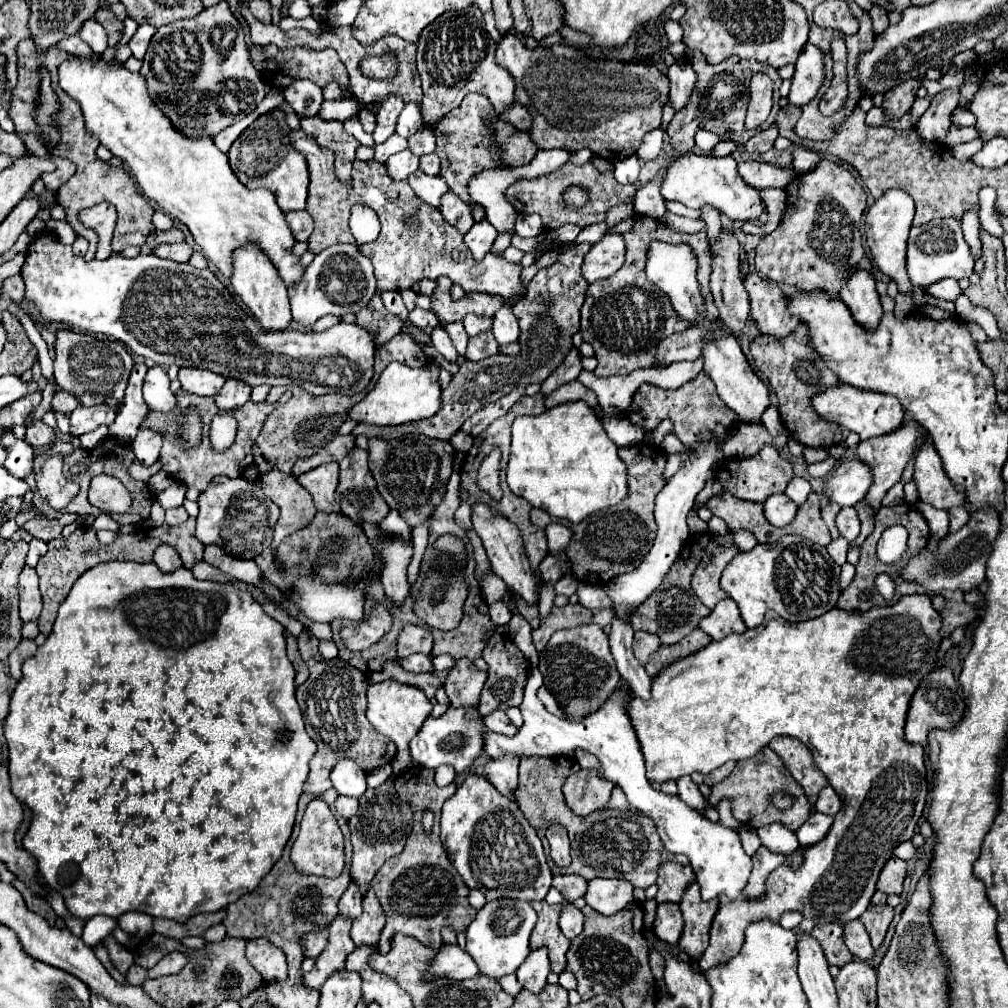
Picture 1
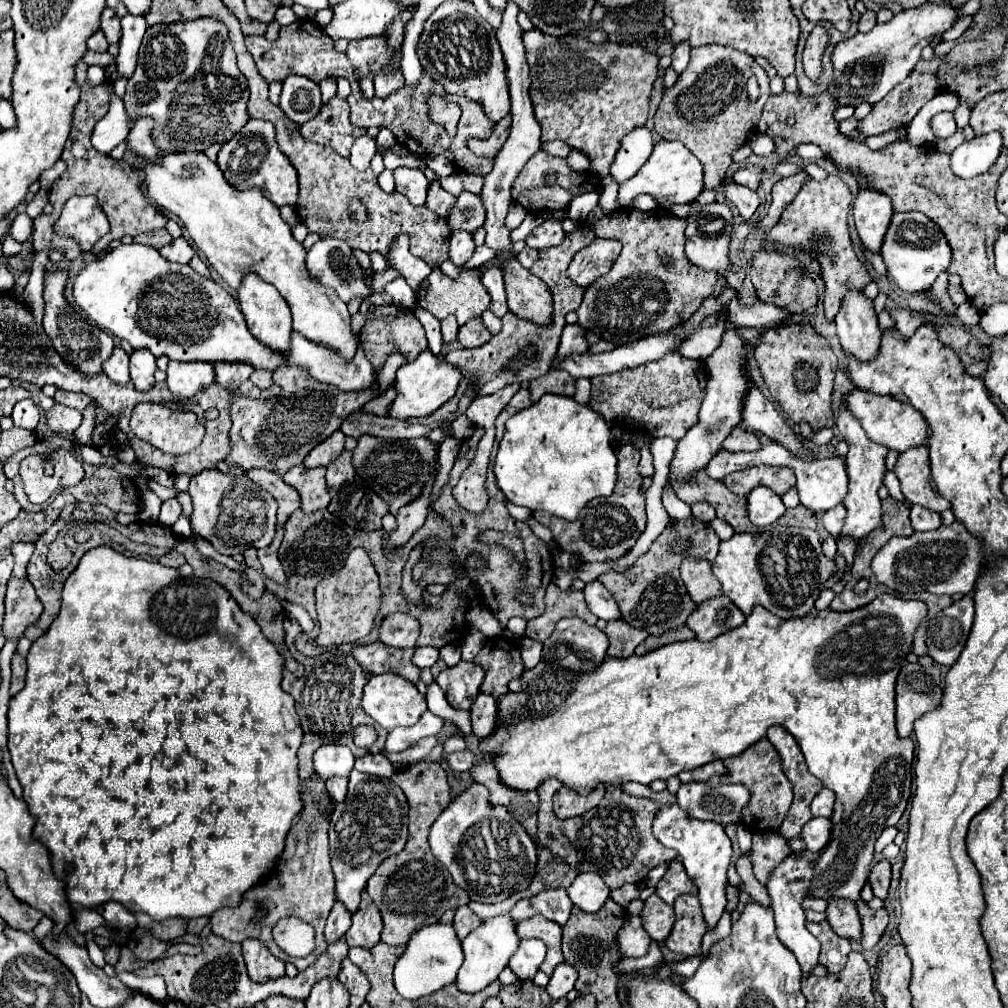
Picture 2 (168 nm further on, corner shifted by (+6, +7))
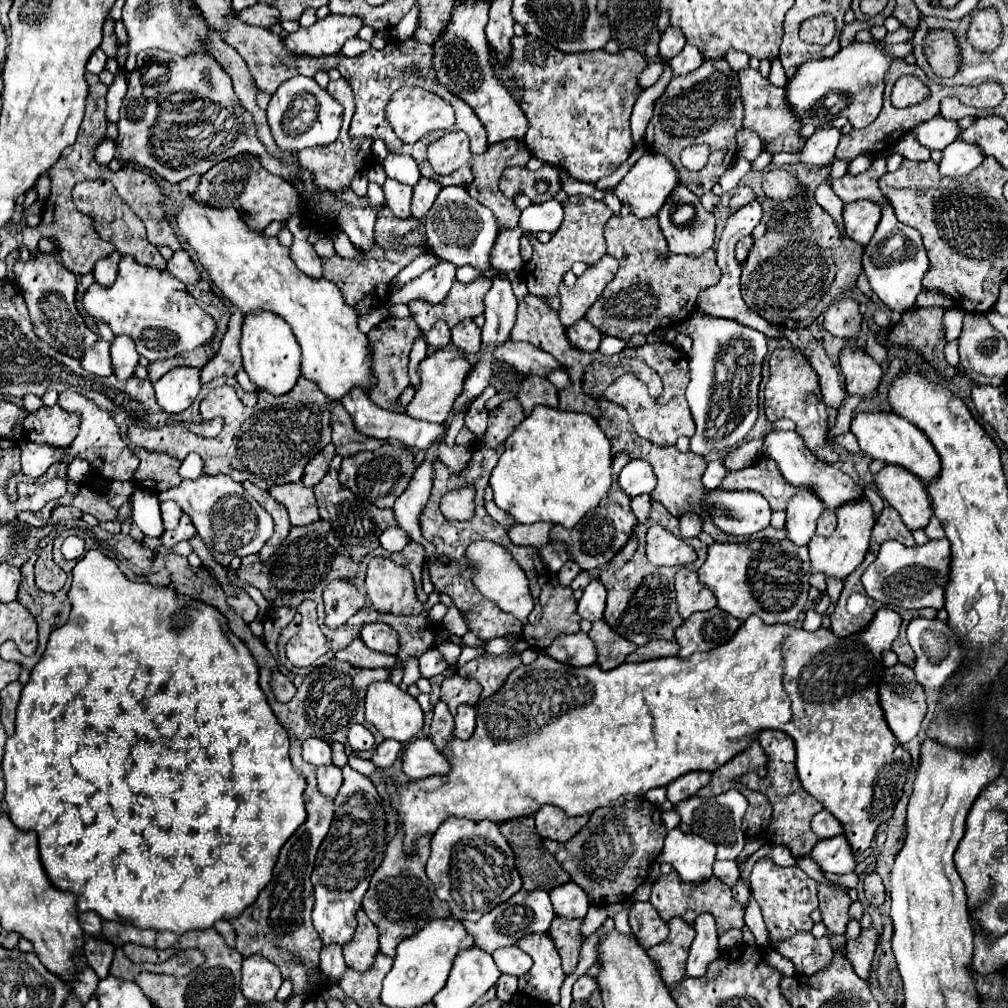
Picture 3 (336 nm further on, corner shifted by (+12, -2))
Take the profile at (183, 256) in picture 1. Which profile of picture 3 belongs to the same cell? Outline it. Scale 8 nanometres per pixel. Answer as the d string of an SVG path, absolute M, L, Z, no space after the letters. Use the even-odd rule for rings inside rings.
M177 250L171 256L171 260L167 260L167 272L173 274L175 278L179 278L181 282L185 282L187 286L195 284L199 280L199 272L185 250Z

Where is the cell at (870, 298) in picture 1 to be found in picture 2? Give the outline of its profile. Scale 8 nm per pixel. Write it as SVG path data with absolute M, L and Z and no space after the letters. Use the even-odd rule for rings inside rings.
M849 291L843 299L841 311L835 319L837 335L845 353L855 359L871 361L879 353L881 331L873 301L859 291Z

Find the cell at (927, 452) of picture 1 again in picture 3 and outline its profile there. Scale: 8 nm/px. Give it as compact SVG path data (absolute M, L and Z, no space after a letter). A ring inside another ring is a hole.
M885 464L883 470L875 474L875 486L879 488L881 498L901 514L909 530L925 528L929 524L933 508L919 476L897 464Z

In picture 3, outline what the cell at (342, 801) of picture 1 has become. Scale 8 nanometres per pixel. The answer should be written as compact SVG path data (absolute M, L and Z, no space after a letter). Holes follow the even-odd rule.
M331 764L329 768L319 768L317 770L317 788L323 796L335 798L341 784L343 784L343 776L341 776L341 770L337 766Z

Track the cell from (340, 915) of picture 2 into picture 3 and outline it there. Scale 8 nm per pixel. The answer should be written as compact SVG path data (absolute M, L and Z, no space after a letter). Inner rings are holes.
M325 944L321 948L321 956L319 956L319 968L327 974L329 980L333 982L339 982L341 978L341 972L345 970L345 960L343 960L343 954L341 954L341 946L339 944Z

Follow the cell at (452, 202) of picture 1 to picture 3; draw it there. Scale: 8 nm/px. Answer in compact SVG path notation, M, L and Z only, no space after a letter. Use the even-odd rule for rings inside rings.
M421 178L419 180L419 184L415 186L415 192L413 192L413 202L411 202L411 214L417 220L425 218L425 214L433 206L437 194L441 192L441 188L443 186L437 180L431 180L431 178Z

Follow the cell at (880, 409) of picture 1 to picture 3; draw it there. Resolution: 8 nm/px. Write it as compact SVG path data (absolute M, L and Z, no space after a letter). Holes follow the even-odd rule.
M869 410L857 412L851 420L851 432L857 436L863 452L867 452L875 460L883 460L887 464L899 464L899 466L907 468L909 472L917 474L923 482L933 480L933 476L937 476L937 472L941 468L939 456L937 456L935 448L931 446L929 438L915 424L907 422L905 418L901 418L897 414L883 414L883 412L869 412Z

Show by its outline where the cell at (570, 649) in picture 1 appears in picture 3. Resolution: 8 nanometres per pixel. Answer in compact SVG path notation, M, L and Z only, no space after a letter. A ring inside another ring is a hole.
M585 632L561 634L553 640L549 648L543 650L549 658L569 664L569 666L591 666L597 660L597 650Z

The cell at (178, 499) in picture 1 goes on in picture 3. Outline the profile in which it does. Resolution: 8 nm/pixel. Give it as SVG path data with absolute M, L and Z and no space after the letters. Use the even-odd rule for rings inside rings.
M137 488L131 496L133 500L133 520L141 528L145 536L159 538L163 534L161 514L159 514L159 500L155 492L149 492L147 488Z

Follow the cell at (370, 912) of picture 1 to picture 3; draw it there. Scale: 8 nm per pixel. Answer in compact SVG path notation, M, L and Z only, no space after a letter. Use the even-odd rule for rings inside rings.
M359 908L357 910L357 928L353 938L343 946L343 956L347 966L355 968L355 970L367 970L373 960L375 954L379 952L379 942L377 942L377 926L373 926L373 922L367 918L367 914Z

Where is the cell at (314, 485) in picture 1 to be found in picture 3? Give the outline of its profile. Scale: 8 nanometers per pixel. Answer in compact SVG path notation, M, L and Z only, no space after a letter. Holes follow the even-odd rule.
M289 482L281 486L273 486L269 494L287 508L289 520L293 526L305 526L319 518L315 492L313 488L303 486L303 482Z

